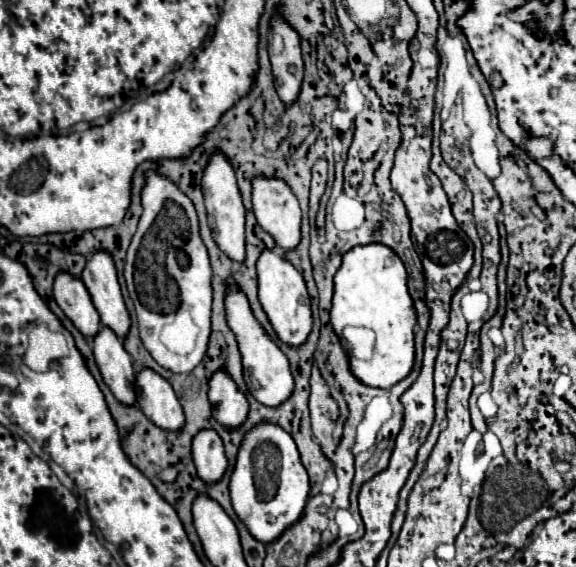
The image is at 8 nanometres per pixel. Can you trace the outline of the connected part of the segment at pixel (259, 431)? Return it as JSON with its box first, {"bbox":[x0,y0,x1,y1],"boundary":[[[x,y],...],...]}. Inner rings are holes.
{"bbox":[230,424,310,544],"boundary":[[[258,424],[246,434],[230,478],[230,498],[246,530],[262,544],[276,542],[304,516],[306,500],[310,498],[310,478],[288,432],[274,424]]]}

